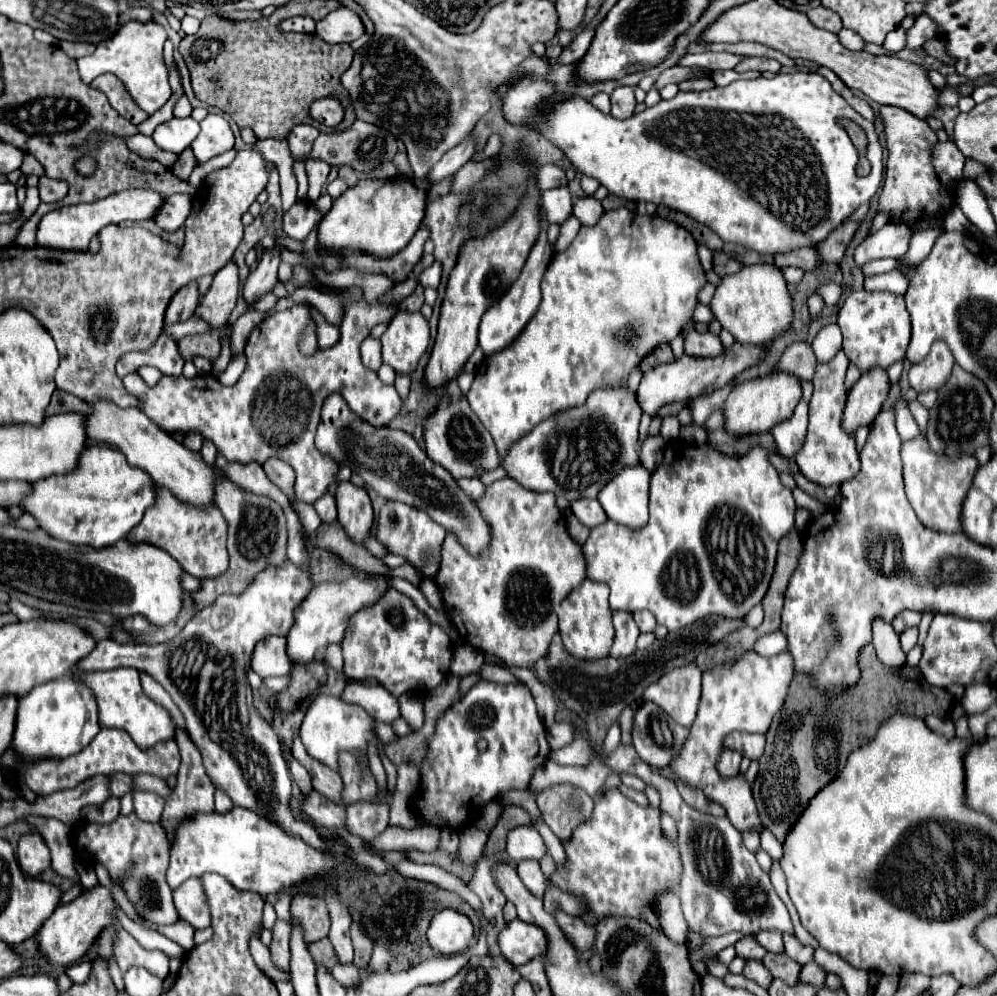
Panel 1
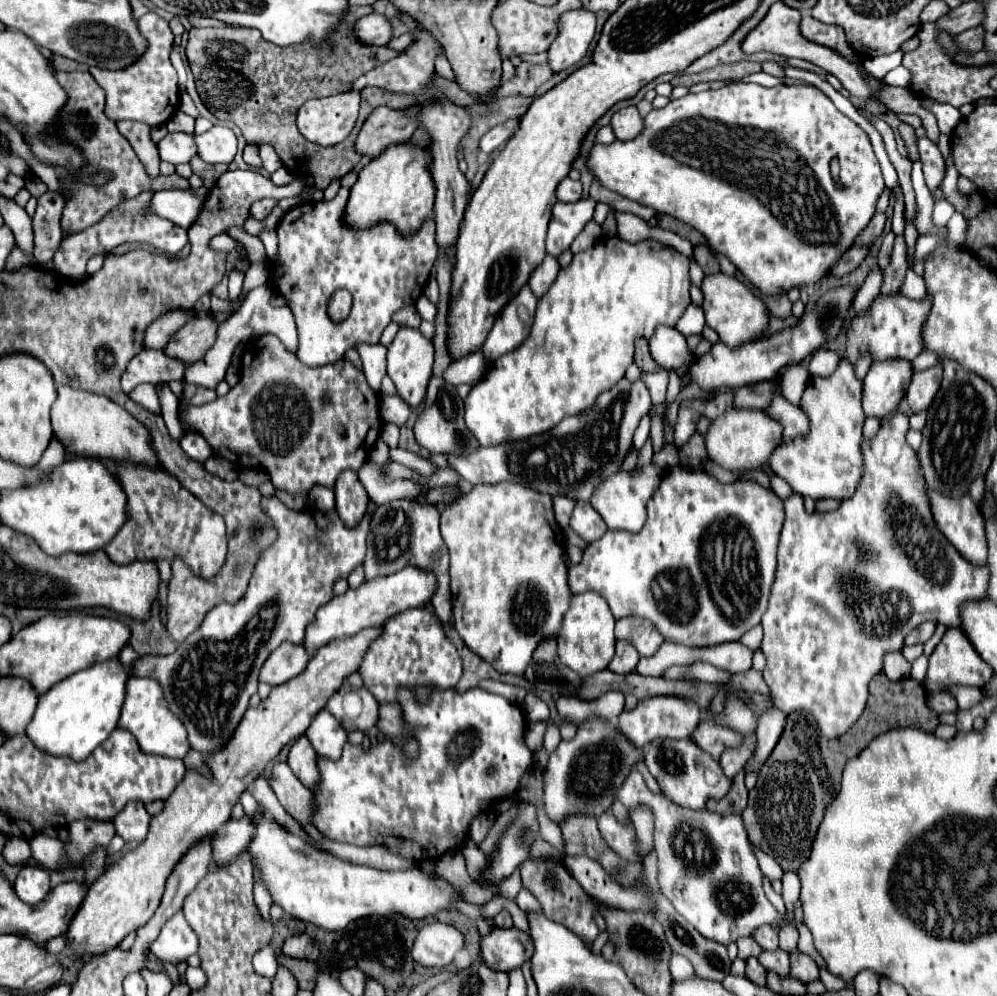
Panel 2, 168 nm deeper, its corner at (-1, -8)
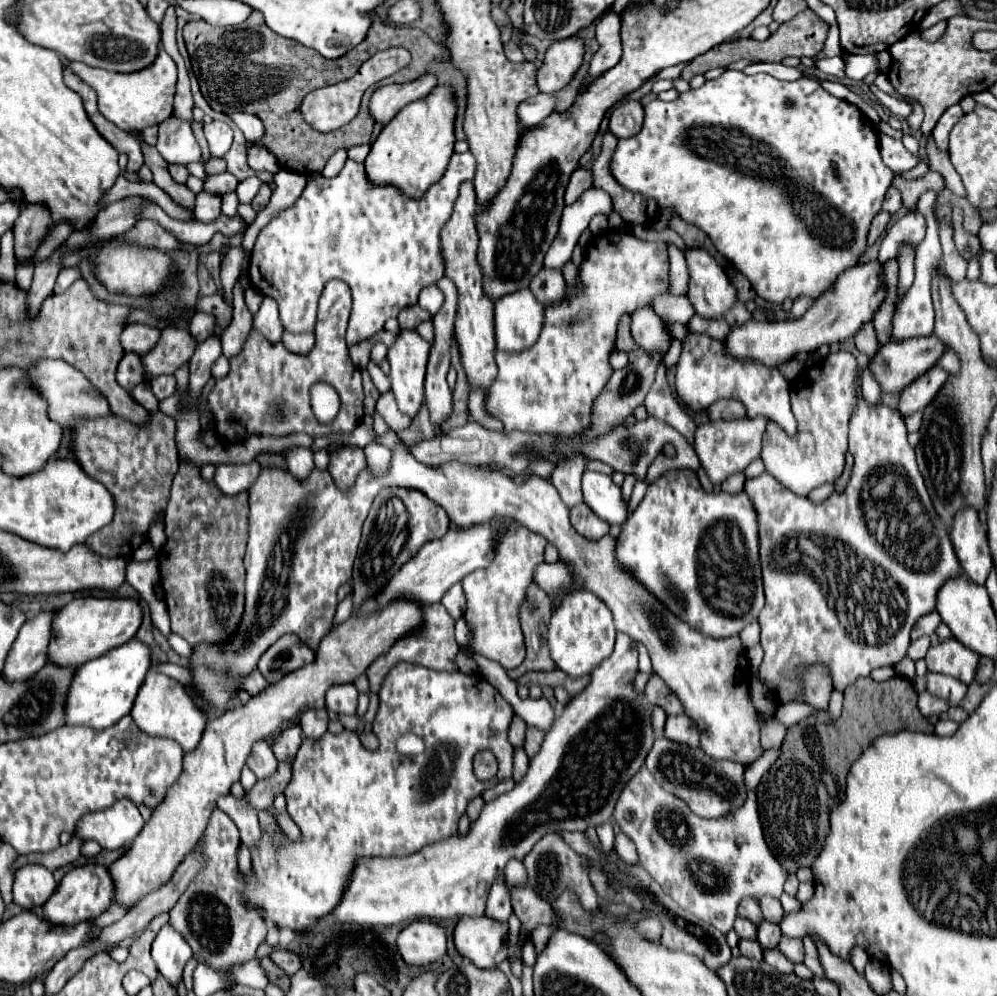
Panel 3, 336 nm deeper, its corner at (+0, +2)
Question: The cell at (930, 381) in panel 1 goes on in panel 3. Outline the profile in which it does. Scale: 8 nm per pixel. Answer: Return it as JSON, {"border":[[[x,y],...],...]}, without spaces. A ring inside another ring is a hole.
{"border":[[[931,367],[925,375],[915,379],[901,393],[899,413],[907,417],[907,415],[913,415],[915,411],[923,411],[923,407],[931,403],[931,399],[935,397],[935,391],[939,391],[939,387],[943,385],[943,379],[947,379],[947,373],[939,367]]]}

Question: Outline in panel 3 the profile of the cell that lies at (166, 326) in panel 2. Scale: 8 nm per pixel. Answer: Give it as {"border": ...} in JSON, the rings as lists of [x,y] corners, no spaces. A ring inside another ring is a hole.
{"border":[[[131,323],[125,327],[123,335],[121,335],[121,343],[125,351],[135,351],[145,355],[147,351],[151,351],[151,347],[155,347],[155,343],[159,341],[159,329],[151,327],[151,325],[141,325],[141,323]]]}

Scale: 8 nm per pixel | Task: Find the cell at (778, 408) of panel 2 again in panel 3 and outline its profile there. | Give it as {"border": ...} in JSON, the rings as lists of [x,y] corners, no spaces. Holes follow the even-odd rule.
{"border":[[[691,333],[683,339],[683,353],[677,363],[675,375],[677,395],[693,409],[707,409],[709,403],[715,403],[719,397],[741,399],[747,407],[749,417],[767,417],[779,423],[789,435],[795,435],[797,423],[791,413],[789,403],[789,381],[781,375],[779,369],[769,369],[755,361],[737,361],[725,353],[725,345],[707,335]]]}

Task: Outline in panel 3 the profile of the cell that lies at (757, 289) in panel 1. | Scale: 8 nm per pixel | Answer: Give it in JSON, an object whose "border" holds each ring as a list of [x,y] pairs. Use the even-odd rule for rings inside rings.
{"border":[[[687,249],[685,255],[691,271],[687,295],[695,313],[705,319],[725,317],[737,303],[737,289],[705,249]]]}

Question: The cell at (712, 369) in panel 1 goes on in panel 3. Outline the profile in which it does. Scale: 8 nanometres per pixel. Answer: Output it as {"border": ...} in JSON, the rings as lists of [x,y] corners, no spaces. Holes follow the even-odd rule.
{"border":[[[879,261],[853,265],[845,269],[827,291],[823,291],[817,299],[813,299],[811,307],[803,317],[785,321],[751,319],[741,327],[733,327],[725,343],[727,355],[735,359],[757,361],[767,367],[779,367],[791,361],[797,353],[811,353],[821,345],[833,345],[855,335],[863,323],[873,319],[875,309],[885,299],[885,285],[879,273],[881,273]]]}

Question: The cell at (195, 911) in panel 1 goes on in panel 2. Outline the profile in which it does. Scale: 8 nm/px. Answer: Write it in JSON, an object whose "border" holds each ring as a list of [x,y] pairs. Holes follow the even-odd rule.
{"border":[[[182,911],[176,913],[160,931],[158,939],[152,943],[152,955],[162,963],[178,965],[194,955],[198,949],[198,937],[192,933]]]}

